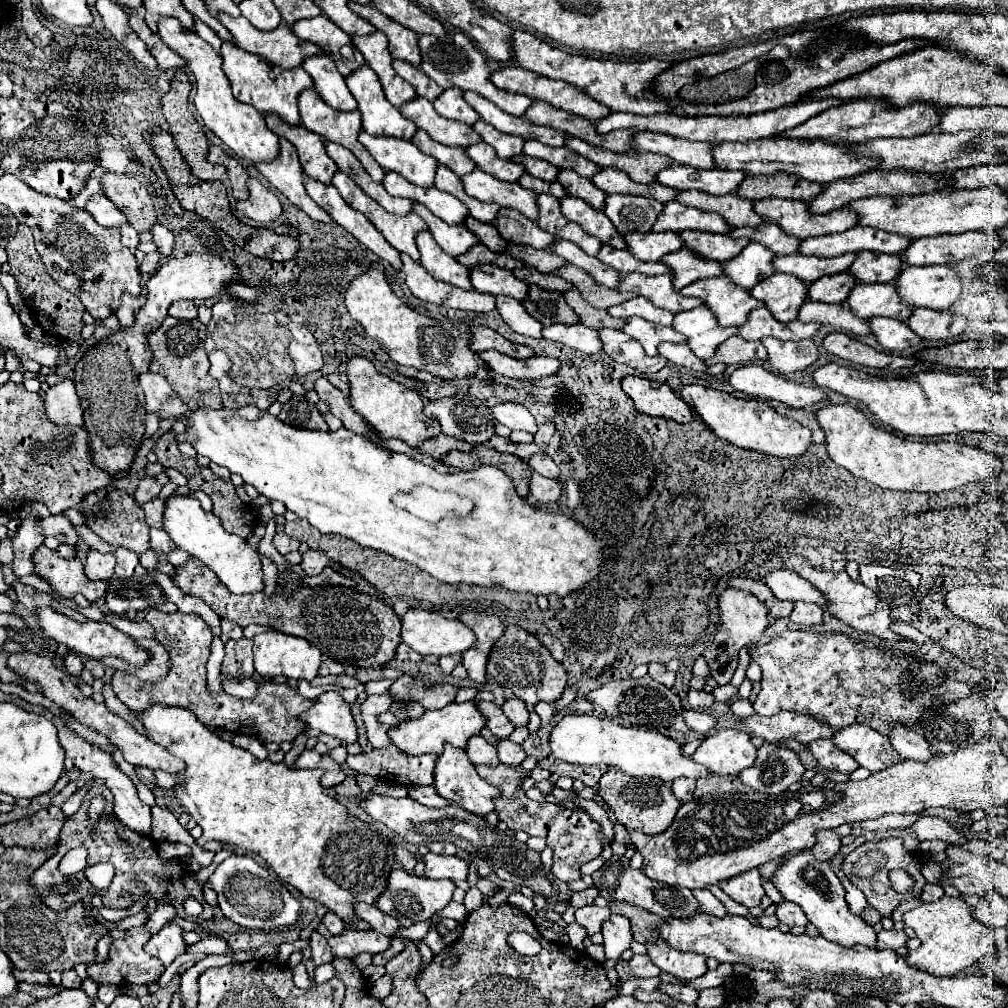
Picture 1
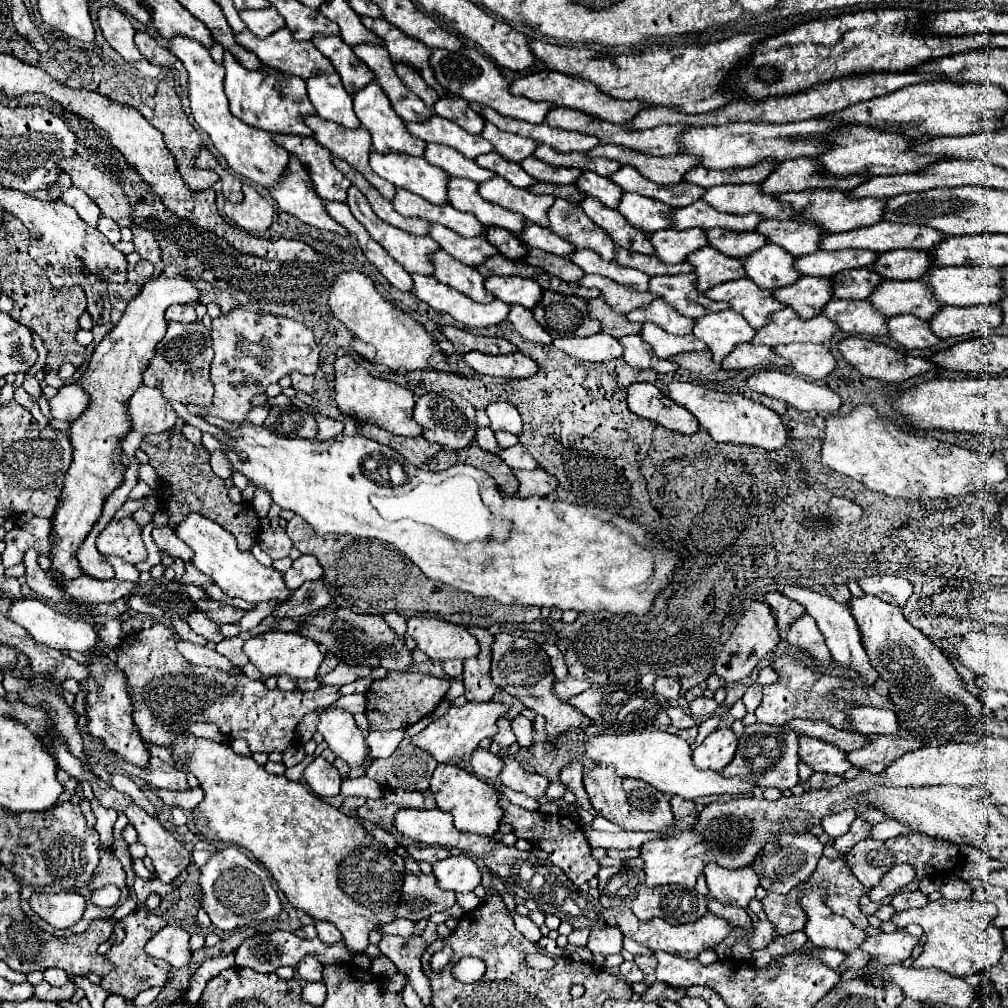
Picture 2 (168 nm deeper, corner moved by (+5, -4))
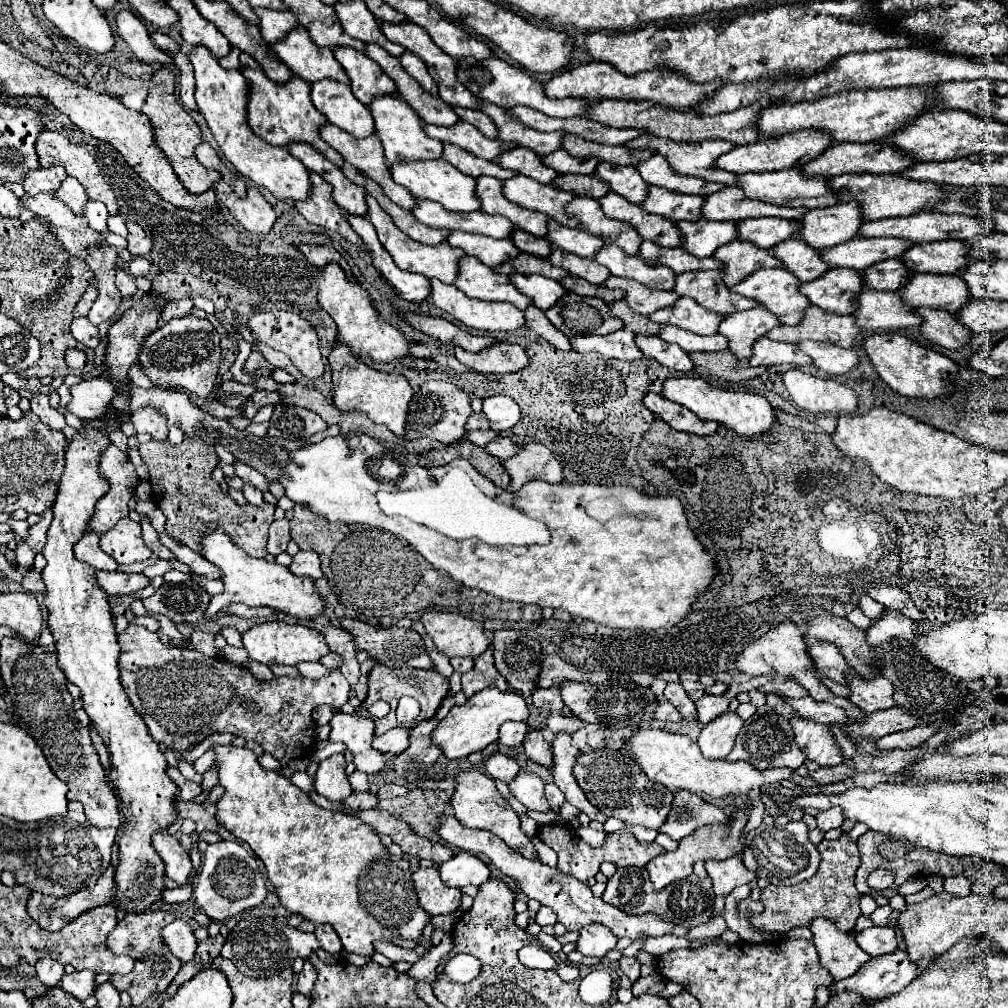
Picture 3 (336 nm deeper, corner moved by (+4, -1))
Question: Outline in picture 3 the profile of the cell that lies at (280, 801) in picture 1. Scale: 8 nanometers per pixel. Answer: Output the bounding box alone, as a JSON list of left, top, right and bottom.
[213,745,431,957]

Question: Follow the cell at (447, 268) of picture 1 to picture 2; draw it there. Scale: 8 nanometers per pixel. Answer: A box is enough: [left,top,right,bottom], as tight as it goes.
[430,248,494,302]

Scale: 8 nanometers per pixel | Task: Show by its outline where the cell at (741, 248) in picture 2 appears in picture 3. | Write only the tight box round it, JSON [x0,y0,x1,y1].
[739,217,799,249]

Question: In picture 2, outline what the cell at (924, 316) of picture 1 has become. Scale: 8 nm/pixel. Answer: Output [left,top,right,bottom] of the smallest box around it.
[928,306,1002,338]

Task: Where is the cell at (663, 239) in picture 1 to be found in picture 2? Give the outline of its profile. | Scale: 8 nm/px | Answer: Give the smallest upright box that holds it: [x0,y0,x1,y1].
[648,228,706,264]

